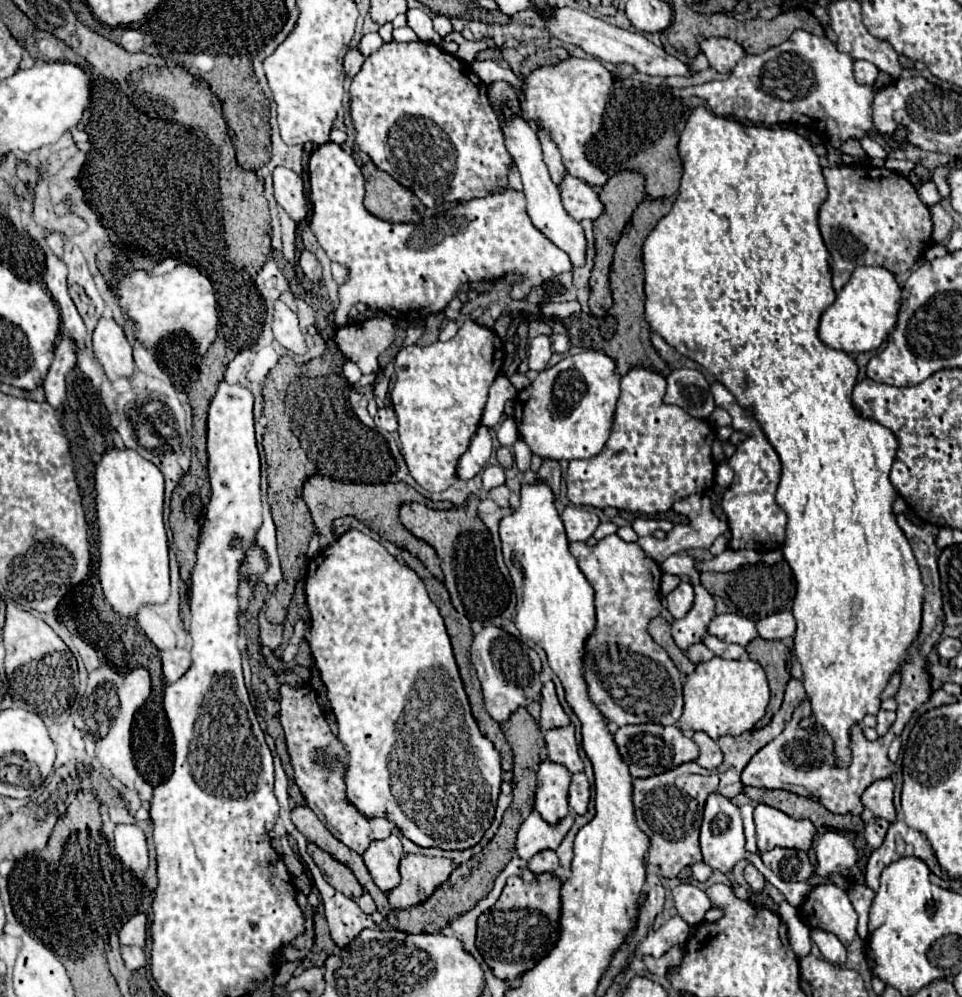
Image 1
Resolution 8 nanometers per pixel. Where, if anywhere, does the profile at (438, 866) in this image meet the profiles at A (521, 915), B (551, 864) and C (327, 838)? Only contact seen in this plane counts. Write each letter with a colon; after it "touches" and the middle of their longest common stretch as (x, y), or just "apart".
A: apart
B: apart
C: touches (388, 902)

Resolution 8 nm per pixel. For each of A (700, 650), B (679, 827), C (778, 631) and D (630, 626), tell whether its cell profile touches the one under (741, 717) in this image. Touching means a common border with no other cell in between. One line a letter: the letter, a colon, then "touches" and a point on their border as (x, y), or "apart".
A: touches (705, 662)
B: touches (734, 736)
C: apart
D: touches (683, 700)

